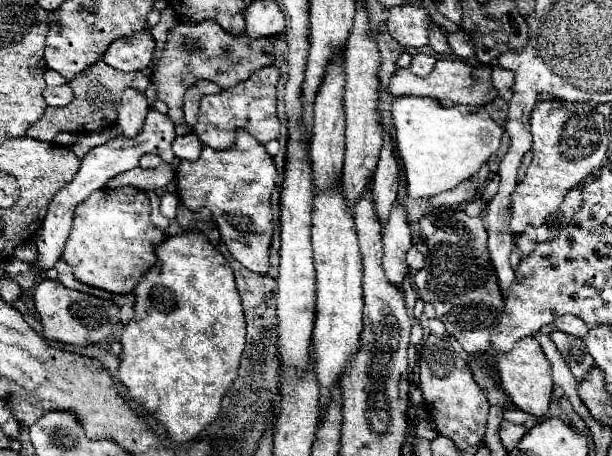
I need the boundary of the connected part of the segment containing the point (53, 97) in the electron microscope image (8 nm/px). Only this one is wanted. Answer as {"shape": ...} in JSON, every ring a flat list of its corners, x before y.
{"shape":[[63,84,63,86,57,86,57,88,45,88,43,98,45,98,47,106,63,108,73,100,73,92,71,92,71,88,67,84]]}

